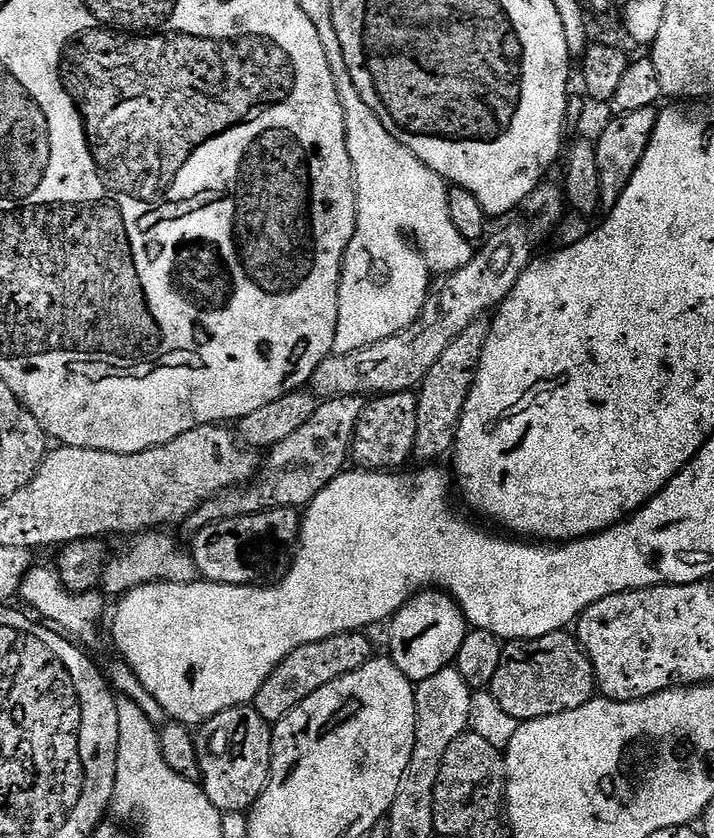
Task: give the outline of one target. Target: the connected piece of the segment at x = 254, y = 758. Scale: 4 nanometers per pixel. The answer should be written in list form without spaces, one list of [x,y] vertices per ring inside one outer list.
[[[223,712],[195,733],[196,765],[208,800],[220,812],[247,813],[262,794],[268,780],[266,752],[260,749],[252,728],[232,712]]]

